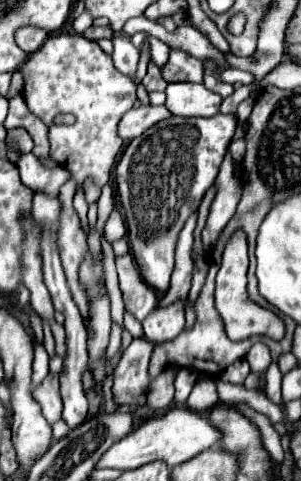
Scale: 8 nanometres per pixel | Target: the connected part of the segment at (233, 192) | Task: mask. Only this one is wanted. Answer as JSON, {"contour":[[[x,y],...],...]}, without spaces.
{"contour":[[[229,153],[221,163],[221,171],[215,179],[215,187],[217,187],[217,193],[209,207],[207,225],[203,229],[205,251],[209,251],[211,245],[215,245],[215,237],[219,237],[219,233],[223,231],[223,225],[227,225],[227,221],[233,217],[235,205],[239,203],[239,181],[233,175],[233,159]]]}

